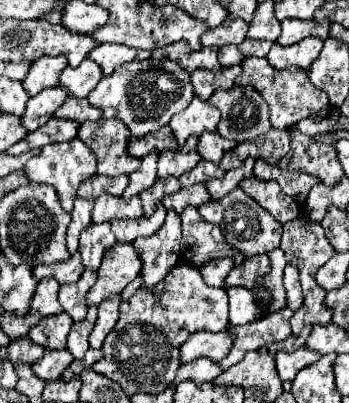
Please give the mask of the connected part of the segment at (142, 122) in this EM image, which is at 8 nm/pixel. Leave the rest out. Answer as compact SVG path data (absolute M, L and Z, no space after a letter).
M145 59L131 61L115 69L113 75L103 77L97 87L89 93L89 103L103 111L103 119L115 117L123 121L131 131L131 141L145 137L171 121L171 117L183 111L193 99L193 87L189 73L169 59Z

